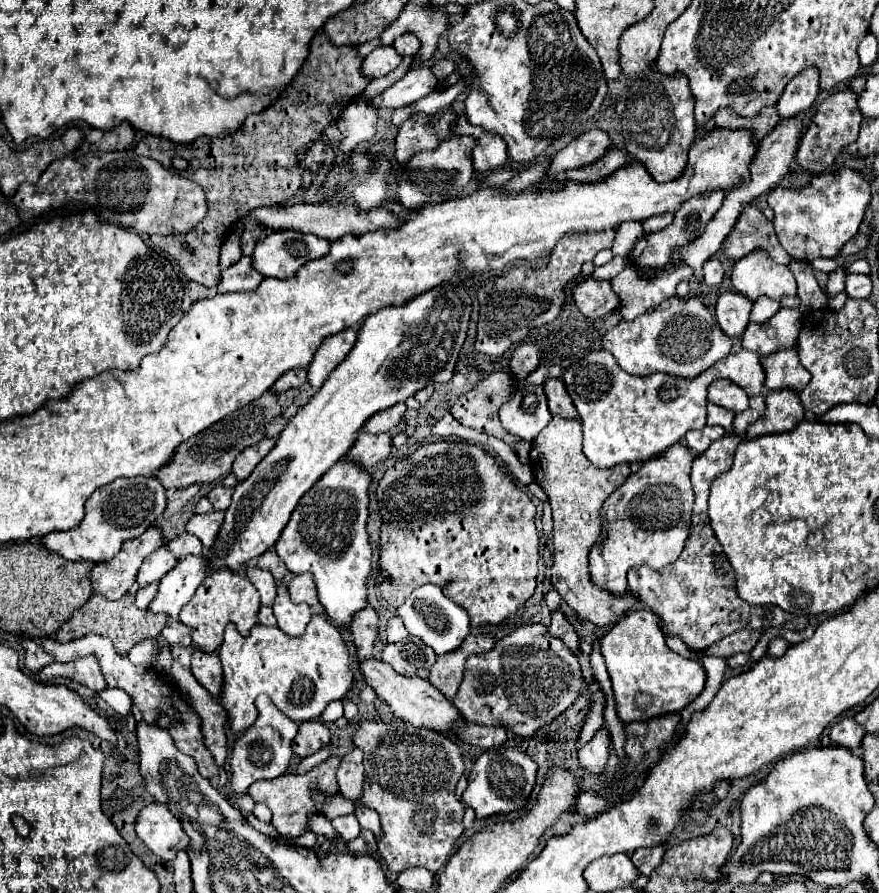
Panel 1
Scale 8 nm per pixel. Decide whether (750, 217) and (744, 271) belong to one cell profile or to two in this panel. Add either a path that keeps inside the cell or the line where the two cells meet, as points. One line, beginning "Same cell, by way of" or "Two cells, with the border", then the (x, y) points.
Two cells, with the border (735, 262), (746, 257), (750, 252), (764, 251), (768, 253), (768, 256), (771, 256), (773, 261), (789, 266)

